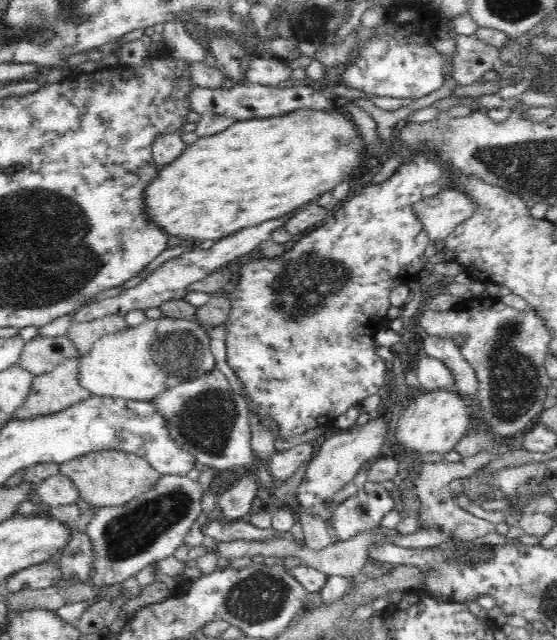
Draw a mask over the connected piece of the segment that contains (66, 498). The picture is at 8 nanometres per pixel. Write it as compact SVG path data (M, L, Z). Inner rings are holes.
M60 473L44 479L37 485L35 491L46 508L76 503L76 500L80 498L76 485Z

